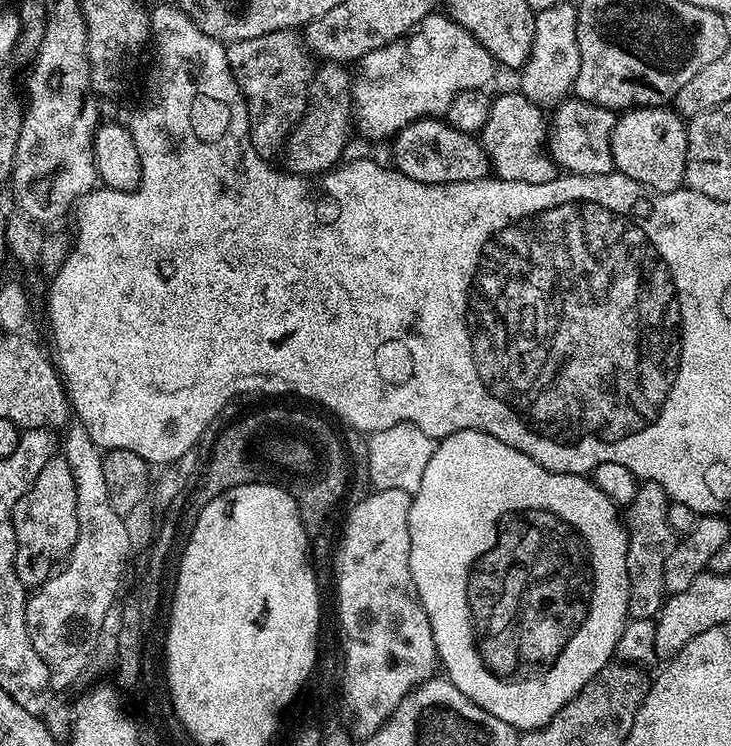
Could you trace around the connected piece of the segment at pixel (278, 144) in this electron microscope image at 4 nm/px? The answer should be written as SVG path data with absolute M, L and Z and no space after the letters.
M292 30L261 34L259 38L246 38L242 42L227 45L227 50L232 77L248 104L248 133L254 150L259 156L272 158L275 152L277 155L288 143L288 135L308 109L308 87L312 84L314 71L313 57L306 51L301 37Z

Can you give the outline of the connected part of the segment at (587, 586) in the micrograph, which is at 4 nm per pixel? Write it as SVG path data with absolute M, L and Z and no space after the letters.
M455 432L453 436L439 441L410 506L410 574L426 610L426 618L430 618L439 663L447 679L458 686L466 698L517 730L540 728L550 722L550 718L554 718L554 714L558 714L566 702L573 700L616 656L616 647L630 619L627 553L628 529L622 523L617 505L612 504L587 475L571 476L565 472L546 470L526 454L498 442L498 438L485 432Z

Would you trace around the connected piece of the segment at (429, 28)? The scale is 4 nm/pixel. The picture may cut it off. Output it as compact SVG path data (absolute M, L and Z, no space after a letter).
M447 14L427 16L407 36L390 42L378 50L370 50L355 65L352 78L352 110L354 128L368 140L384 140L401 132L407 124L425 118L440 118L447 113L450 102L466 90L487 89L496 76L498 64L486 48L480 45L466 29Z

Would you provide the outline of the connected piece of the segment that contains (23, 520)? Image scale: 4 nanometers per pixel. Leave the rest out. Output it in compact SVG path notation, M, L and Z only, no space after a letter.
M63 455L52 457L46 466L42 466L42 474L34 478L34 482L18 498L12 507L12 525L16 535L16 573L26 586L39 586L48 581L53 571L59 569L63 561L67 560L72 552L74 542L78 538L78 514L76 513L76 487L74 474L70 474L70 466L65 462Z

